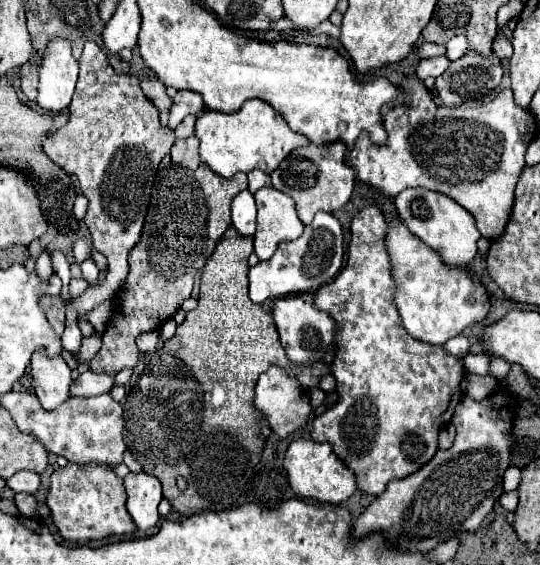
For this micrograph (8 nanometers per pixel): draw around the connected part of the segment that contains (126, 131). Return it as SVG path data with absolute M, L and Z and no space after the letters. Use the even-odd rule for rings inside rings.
M88 41L80 57L80 75L70 103L70 119L44 141L44 153L66 173L74 173L82 193L90 199L84 221L92 233L96 251L108 259L106 279L74 299L72 305L80 315L114 297L124 283L128 275L128 253L142 235L158 163L170 151L172 143L174 131L160 125L158 109L142 93L138 77L116 73L106 53Z

